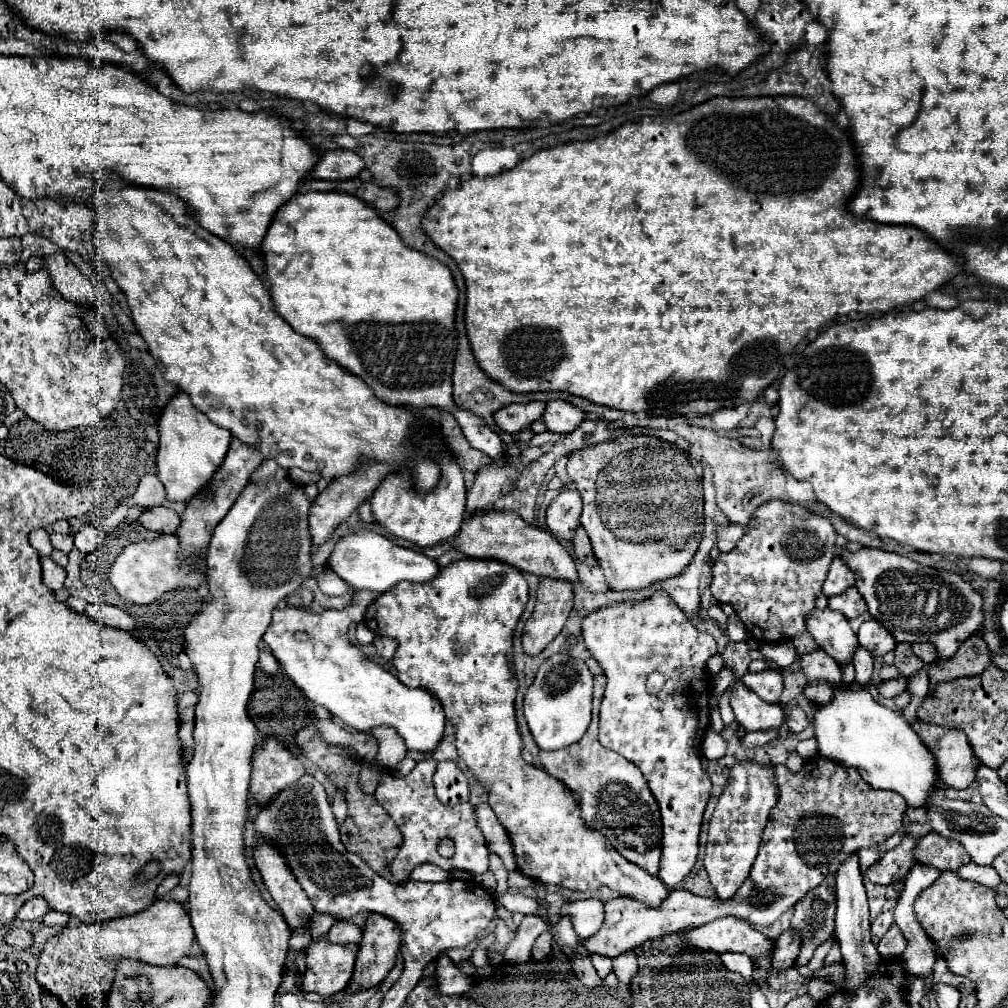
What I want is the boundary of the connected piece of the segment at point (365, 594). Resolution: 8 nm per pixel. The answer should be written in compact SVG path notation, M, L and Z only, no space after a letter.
M354 591L352 601L348 607L342 611L338 609L326 609L324 613L312 613L306 609L296 609L296 607L282 607L282 611L274 611L272 623L264 633L264 643L272 649L272 655L278 659L282 665L284 673L304 691L306 699L310 699L316 705L326 707L334 717L342 719L346 725L358 729L358 731L370 731L372 727L378 725L390 725L394 727L400 737L406 741L406 747L410 751L430 751L438 747L444 735L444 711L442 705L436 697L428 695L426 689L410 689L402 685L392 673L384 671L380 665L372 663L356 645L350 643L348 639L348 627L352 623L358 623L364 619L366 607L378 597L380 593L376 591Z

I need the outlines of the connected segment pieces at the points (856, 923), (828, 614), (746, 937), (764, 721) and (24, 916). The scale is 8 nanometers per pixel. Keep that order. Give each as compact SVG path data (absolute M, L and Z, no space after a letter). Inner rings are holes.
M850 855L842 861L842 867L836 871L836 941L842 951L842 961L846 967L846 979L844 979L844 989L854 991L874 967L882 961L882 957L876 951L876 945L870 941L870 919L868 919L868 901L866 901L866 889L864 889L864 877L860 873L860 863L858 855Z
M814 609L806 617L806 629L816 639L816 643L834 657L840 665L852 661L854 649L858 645L856 633L850 629L848 619L832 609Z
M722 917L712 923L706 923L696 929L684 931L686 939L694 947L710 949L714 953L746 953L752 959L758 957L772 957L774 941L762 935L760 931L752 929L746 921L740 921L736 917Z
M736 681L732 685L730 693L730 705L736 715L736 721L746 731L766 731L778 727L778 715L784 715L780 705L766 703L754 695L742 681Z
M32 897L30 901L26 901L20 911L16 913L16 919L20 921L38 921L40 917L44 917L44 913L48 911L48 903L40 897Z

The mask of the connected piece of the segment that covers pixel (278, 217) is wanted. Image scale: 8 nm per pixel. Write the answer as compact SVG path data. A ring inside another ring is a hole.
M300 193L290 199L290 203L282 205L278 213L274 215L274 221L262 241L262 257L266 263L266 277L270 281L270 295L274 301L276 311L290 323L294 331L298 331L304 337L310 337L318 343L320 351L328 357L328 361L338 363L344 371L362 377L364 383L374 391L374 395L390 405L402 405L410 409L424 409L424 407L438 407L444 411L454 411L454 399L450 399L450 379L454 369L454 351L456 351L458 331L454 327L456 317L456 305L458 305L458 287L454 283L452 271L440 263L434 257L422 255L420 251L414 251L412 247L406 247L402 243L400 235L376 213L372 205L366 201L348 195L348 193Z

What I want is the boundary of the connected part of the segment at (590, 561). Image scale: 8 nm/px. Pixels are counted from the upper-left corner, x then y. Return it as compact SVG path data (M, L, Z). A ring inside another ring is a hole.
M582 527L576 529L576 535L574 535L574 539L572 539L572 545L574 545L574 553L576 553L576 557L578 557L580 561L584 561L584 563L590 565L590 567L598 563L598 561L594 559L594 553L592 553L590 539L588 539L588 535L586 535L586 531L584 531Z

